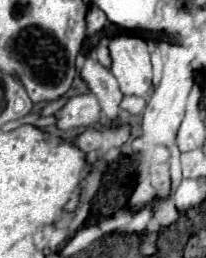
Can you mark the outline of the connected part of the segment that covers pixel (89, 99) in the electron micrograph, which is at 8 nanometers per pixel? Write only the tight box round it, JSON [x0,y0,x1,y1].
[56,93,100,129]

